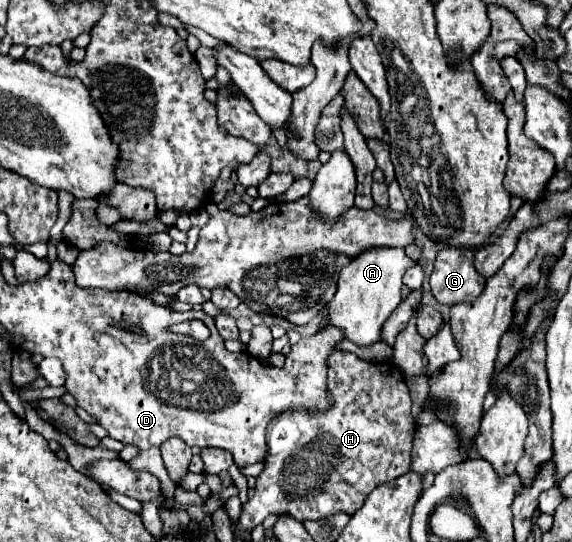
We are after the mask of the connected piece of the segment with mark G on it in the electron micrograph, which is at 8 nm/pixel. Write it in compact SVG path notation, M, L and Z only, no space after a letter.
M457 247L439 249L429 283L435 299L445 305L475 301L485 287L473 265L473 251Z

